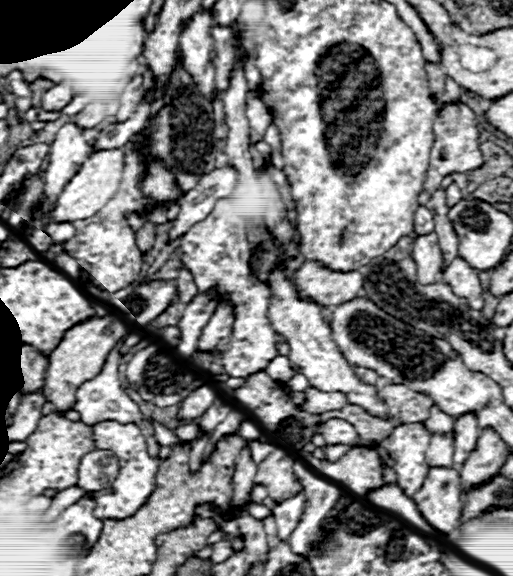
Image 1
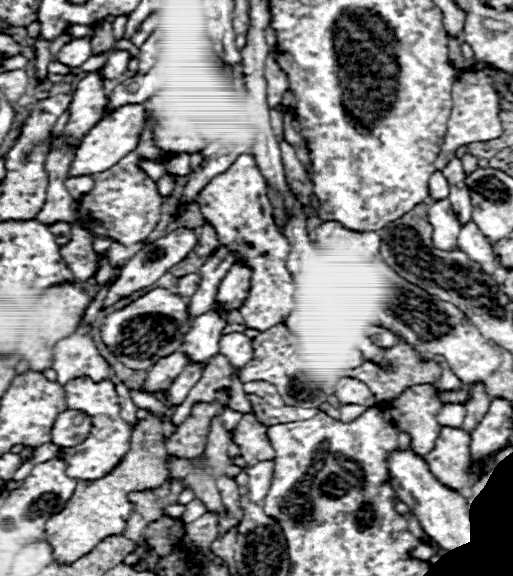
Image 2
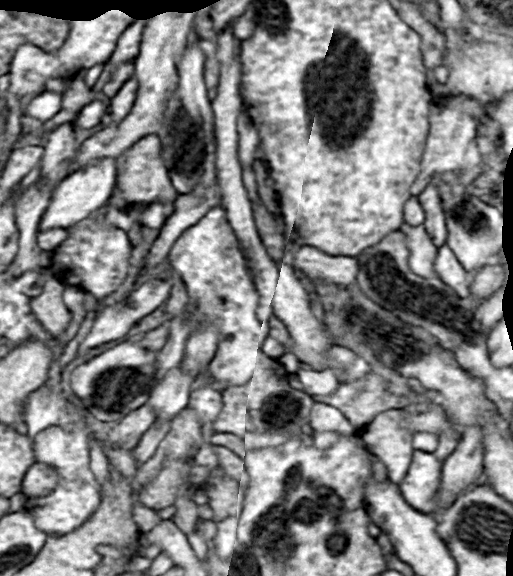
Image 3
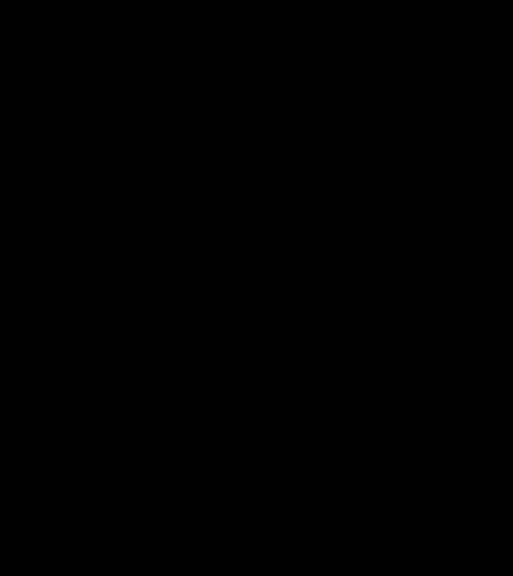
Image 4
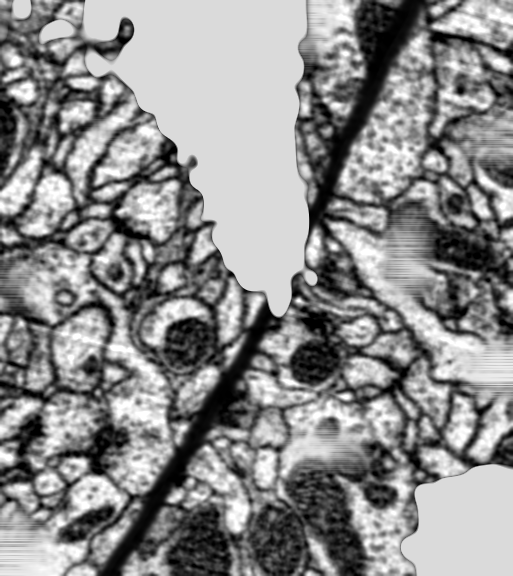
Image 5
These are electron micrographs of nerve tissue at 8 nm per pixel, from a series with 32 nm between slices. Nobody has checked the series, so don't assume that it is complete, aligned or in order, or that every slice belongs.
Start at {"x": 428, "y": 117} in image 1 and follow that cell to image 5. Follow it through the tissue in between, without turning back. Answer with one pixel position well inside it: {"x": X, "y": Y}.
{"x": 368, "y": 9}

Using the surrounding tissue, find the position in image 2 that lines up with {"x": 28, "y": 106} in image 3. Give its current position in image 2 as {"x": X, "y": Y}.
{"x": 56, "y": 55}

